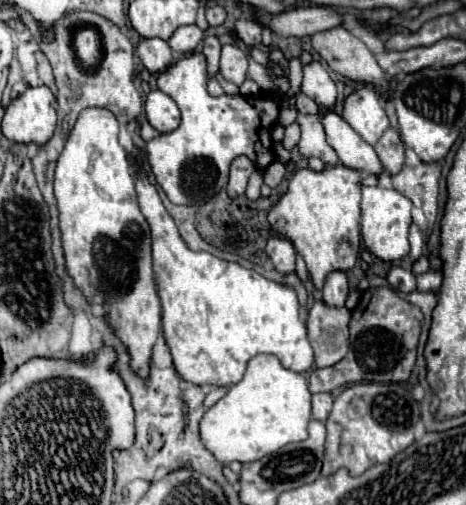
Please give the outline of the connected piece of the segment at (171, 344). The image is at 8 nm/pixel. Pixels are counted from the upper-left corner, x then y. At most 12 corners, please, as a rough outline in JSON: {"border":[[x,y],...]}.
{"border":[[142,170],[178,376],[232,386],[274,354],[310,370],[294,290],[192,252]]}

